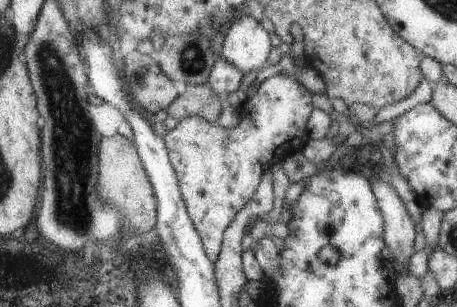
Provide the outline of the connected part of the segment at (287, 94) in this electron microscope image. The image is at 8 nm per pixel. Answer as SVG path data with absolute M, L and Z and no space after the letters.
M276 73L273 77L265 79L259 85L256 95L247 98L240 106L239 121L236 127L228 129L219 125L218 122L211 124L202 117L190 115L190 117L180 119L174 129L167 130L163 138L166 149L169 151L170 163L172 163L180 183L182 199L186 201L188 215L198 230L204 251L212 263L218 259L223 233L232 219L246 203L254 201L262 174L286 155L301 151L310 140L306 123L308 123L310 115L314 113L314 108L312 92L302 83L298 83L296 77L286 75L286 73Z

